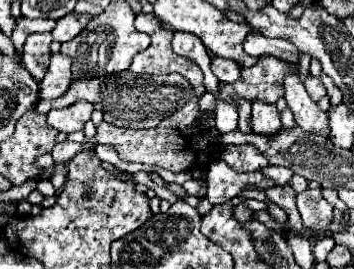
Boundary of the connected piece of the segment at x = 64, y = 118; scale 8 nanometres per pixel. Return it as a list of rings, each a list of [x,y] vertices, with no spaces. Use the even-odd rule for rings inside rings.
[[[78,100],[76,104],[62,108],[62,110],[50,110],[48,112],[48,122],[60,132],[78,132],[84,128],[84,124],[90,120],[94,106],[86,100]]]

